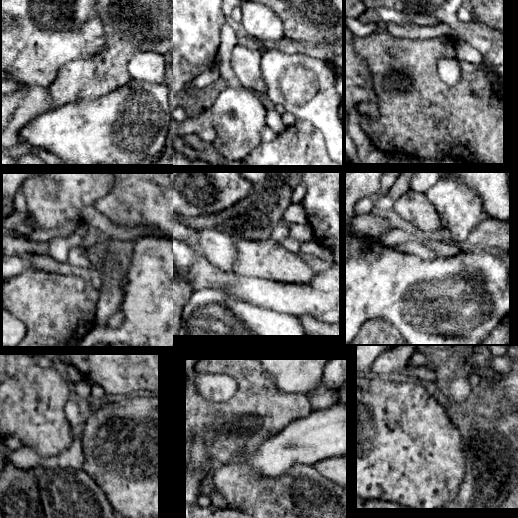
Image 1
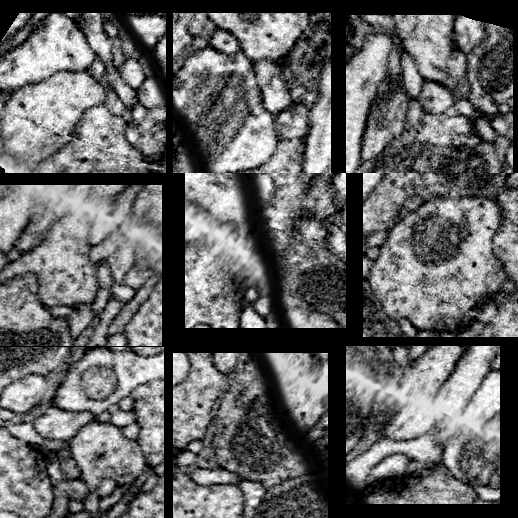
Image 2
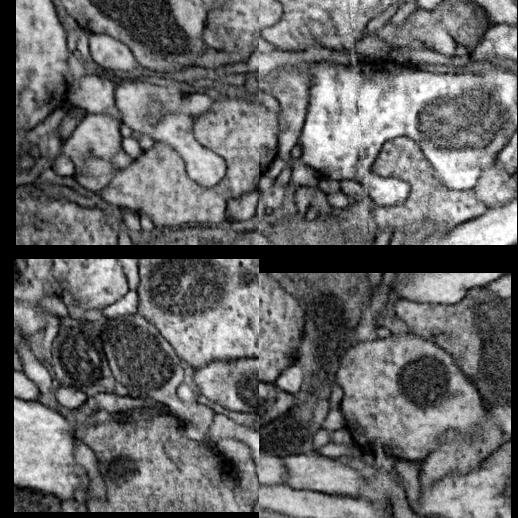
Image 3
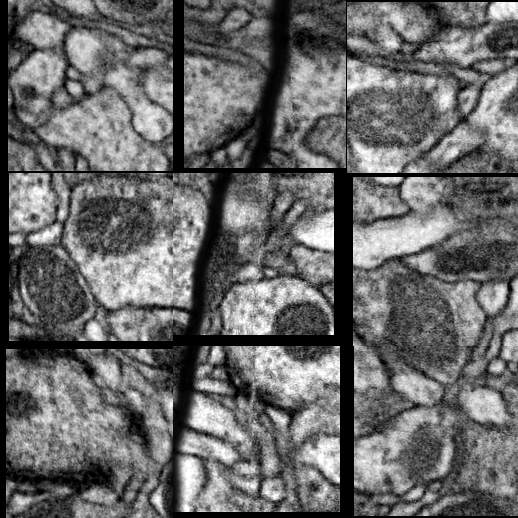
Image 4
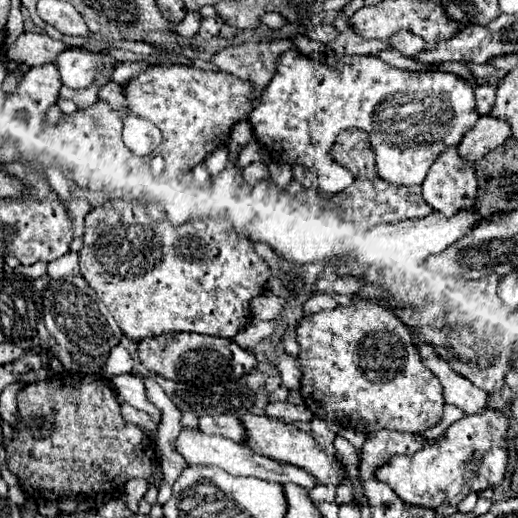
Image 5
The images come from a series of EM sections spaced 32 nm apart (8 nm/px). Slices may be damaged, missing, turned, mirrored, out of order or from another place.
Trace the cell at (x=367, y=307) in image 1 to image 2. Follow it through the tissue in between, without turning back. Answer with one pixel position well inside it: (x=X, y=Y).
(x=210, y=123)

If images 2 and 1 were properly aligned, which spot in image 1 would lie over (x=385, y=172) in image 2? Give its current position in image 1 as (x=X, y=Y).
(x=310, y=490)

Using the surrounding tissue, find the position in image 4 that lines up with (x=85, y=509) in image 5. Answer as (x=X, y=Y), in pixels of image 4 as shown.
(x=65, y=490)

